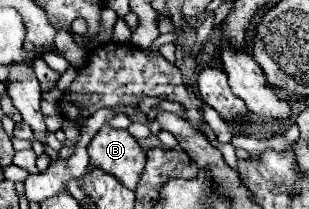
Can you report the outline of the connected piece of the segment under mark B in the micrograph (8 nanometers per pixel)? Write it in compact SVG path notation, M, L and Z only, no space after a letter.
M105 124L91 140L87 152L91 164L115 176L129 190L135 190L147 160L145 152L127 130L115 130Z

